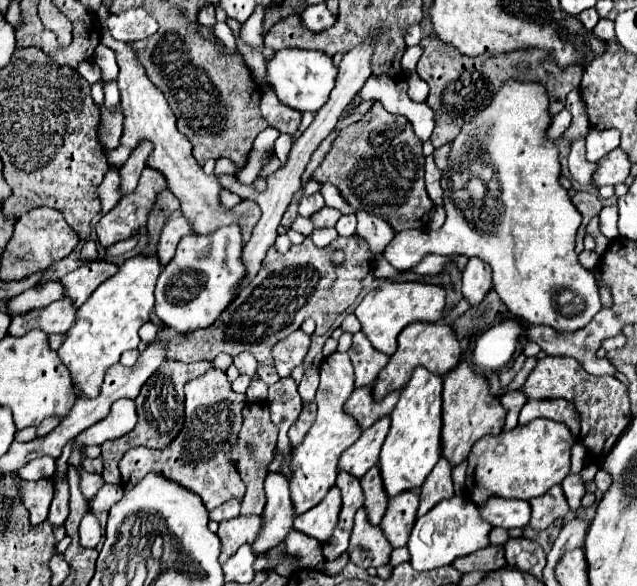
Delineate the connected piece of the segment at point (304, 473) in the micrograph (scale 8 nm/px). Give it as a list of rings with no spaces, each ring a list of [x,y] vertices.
[[[334,352],[332,356],[324,358],[324,362],[320,364],[320,386],[316,392],[318,404],[316,422],[304,436],[302,444],[290,454],[294,472],[294,478],[290,480],[290,492],[296,514],[310,510],[324,500],[324,496],[334,486],[334,480],[338,476],[340,454],[350,444],[354,444],[362,434],[362,428],[358,428],[358,424],[354,424],[354,420],[350,420],[350,416],[346,416],[344,412],[344,402],[352,396],[352,392],[354,392],[354,368],[350,356],[346,352],[344,354]]]

